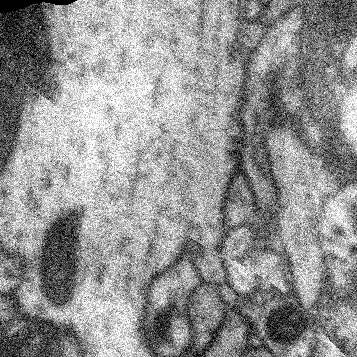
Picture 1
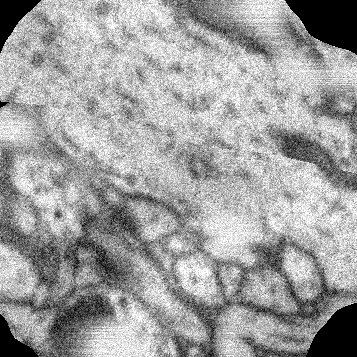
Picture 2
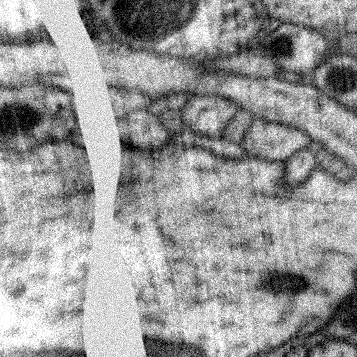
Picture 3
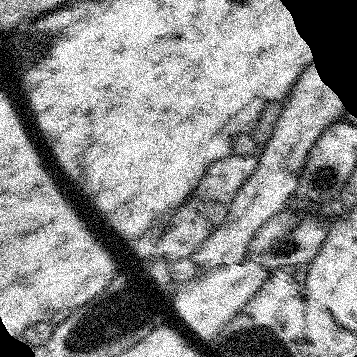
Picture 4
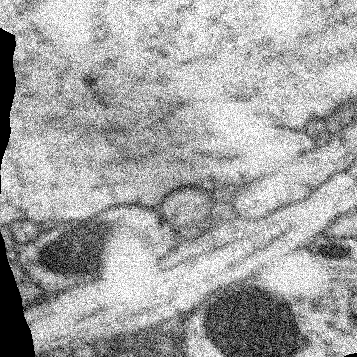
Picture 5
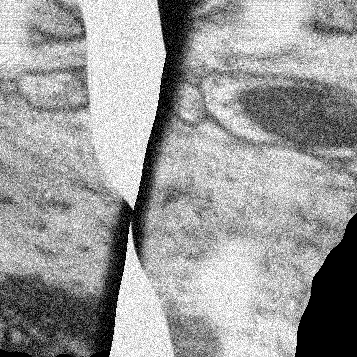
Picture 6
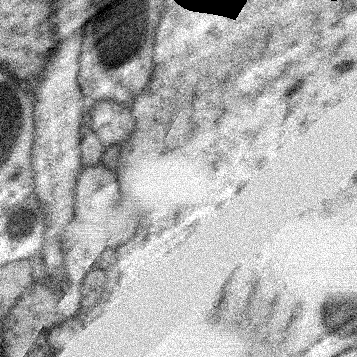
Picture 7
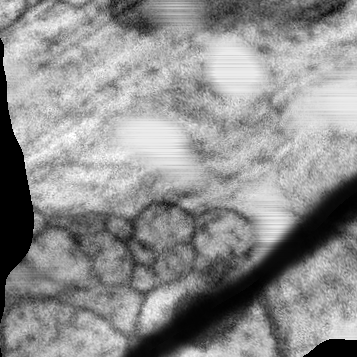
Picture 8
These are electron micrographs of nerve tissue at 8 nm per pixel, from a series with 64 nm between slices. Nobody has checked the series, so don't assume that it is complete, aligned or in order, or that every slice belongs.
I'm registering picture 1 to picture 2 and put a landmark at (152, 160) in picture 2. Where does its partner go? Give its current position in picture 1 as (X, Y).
(197, 160)

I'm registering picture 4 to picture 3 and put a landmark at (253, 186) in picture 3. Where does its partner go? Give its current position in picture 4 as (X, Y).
(189, 147)

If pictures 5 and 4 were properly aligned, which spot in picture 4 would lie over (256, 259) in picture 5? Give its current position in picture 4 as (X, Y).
(233, 301)

